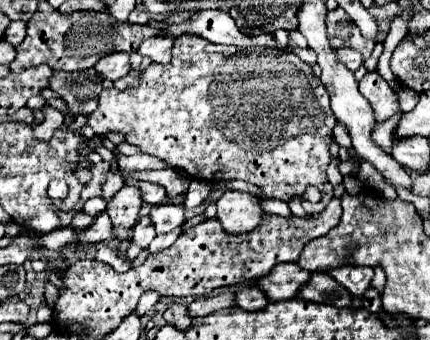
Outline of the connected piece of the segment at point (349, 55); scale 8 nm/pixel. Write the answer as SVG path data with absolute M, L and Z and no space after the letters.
M341 47L341 49L333 49L333 53L339 57L339 61L351 69L351 71L357 71L361 65L363 65L363 57L361 53L353 51L353 49L347 49L347 47Z

